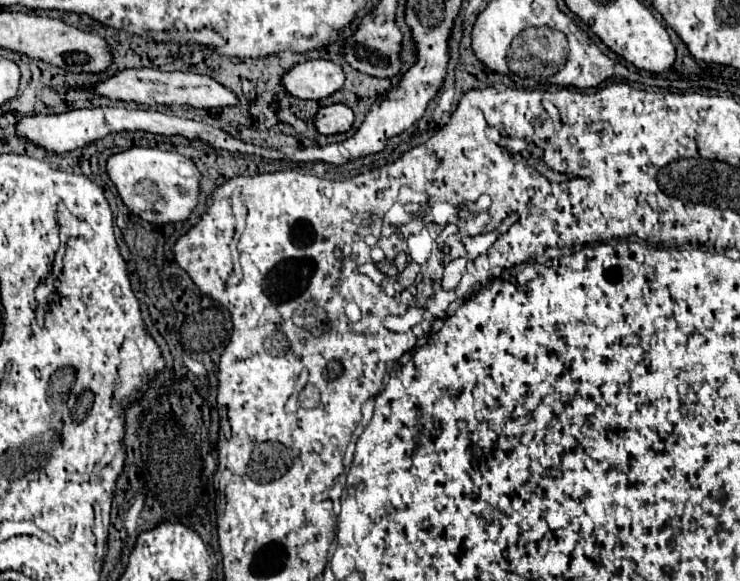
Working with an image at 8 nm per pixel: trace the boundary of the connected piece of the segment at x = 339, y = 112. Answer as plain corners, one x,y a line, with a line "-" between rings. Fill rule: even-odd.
342,103
320,107
316,117
314,117
314,125
322,135
344,133
344,131
348,131
352,127
352,121
354,121
352,109
342,105

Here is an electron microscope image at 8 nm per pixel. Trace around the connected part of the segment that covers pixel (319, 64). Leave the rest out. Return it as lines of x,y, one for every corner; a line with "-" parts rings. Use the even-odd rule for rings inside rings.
316,59
304,61
292,67
290,73
284,73
280,85
298,99
324,99
338,91
344,83
344,71
332,61

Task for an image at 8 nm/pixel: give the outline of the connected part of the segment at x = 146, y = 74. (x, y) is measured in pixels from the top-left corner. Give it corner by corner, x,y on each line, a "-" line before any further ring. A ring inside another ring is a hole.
124,69
118,71
114,77
100,81
90,87
90,93
108,97
110,101
134,101
138,105
190,105
190,107
202,107
202,109
214,109
214,107
228,107
238,103
238,97
216,83
208,75
196,75
196,73
164,73
158,69

